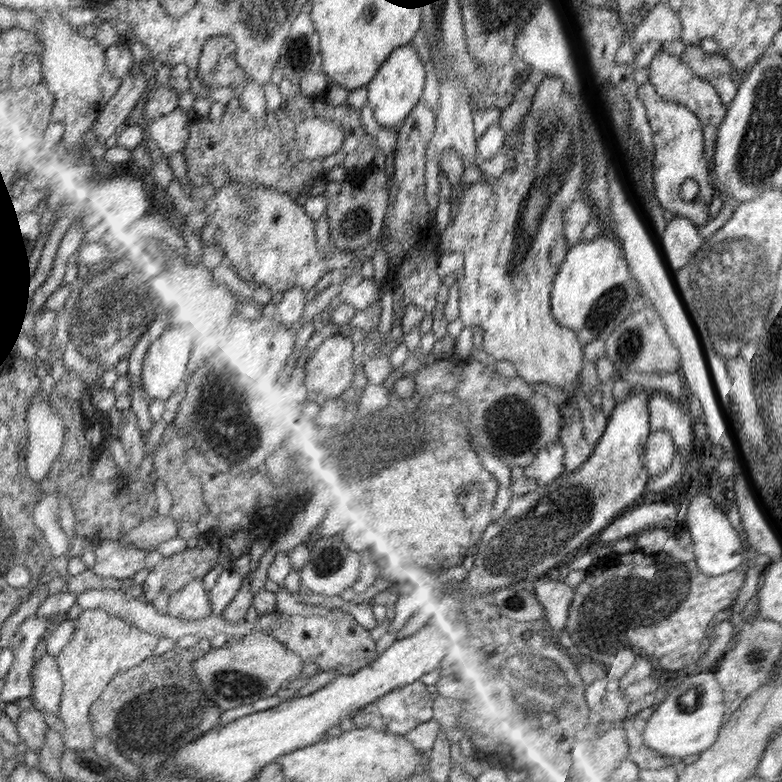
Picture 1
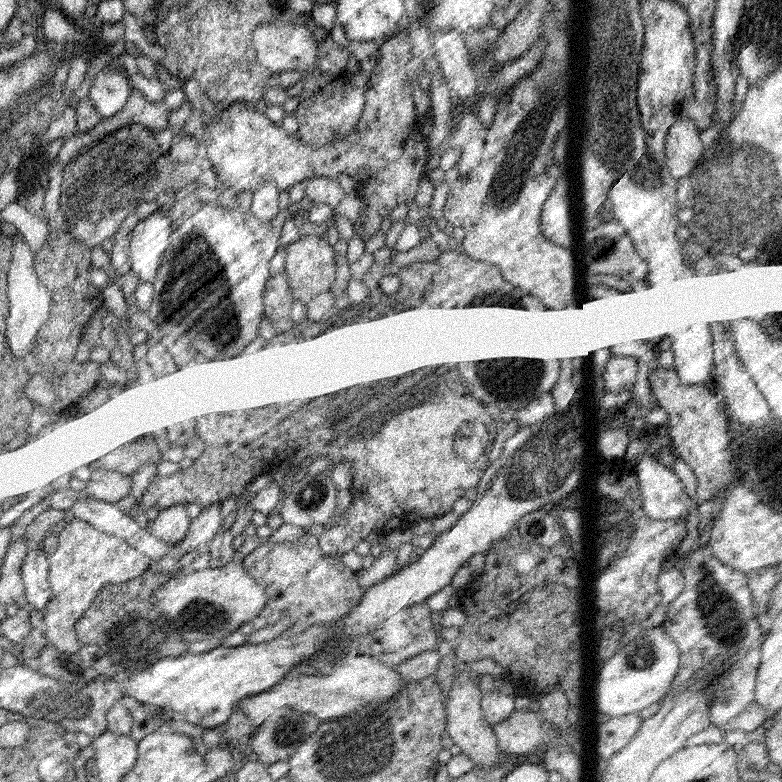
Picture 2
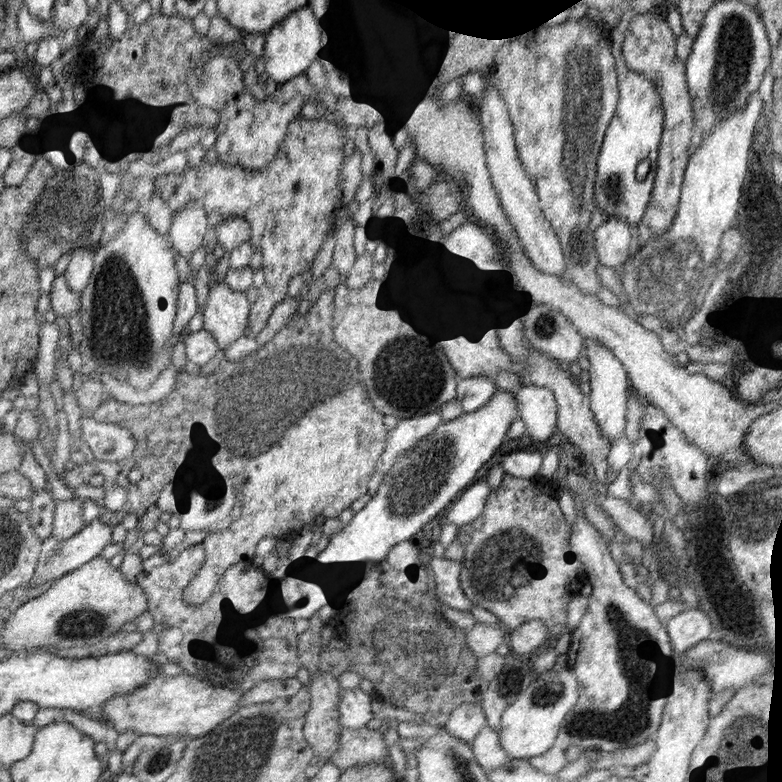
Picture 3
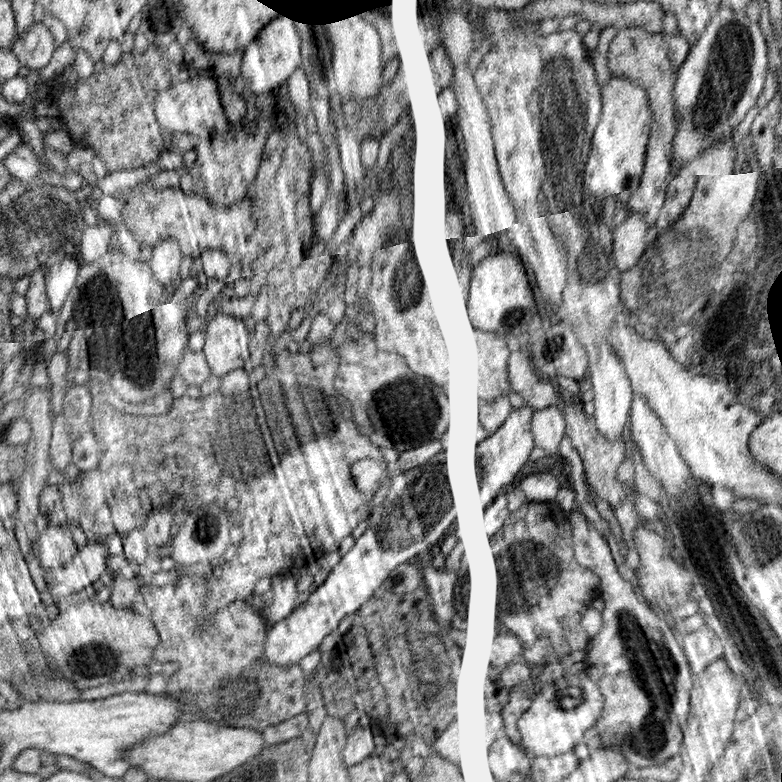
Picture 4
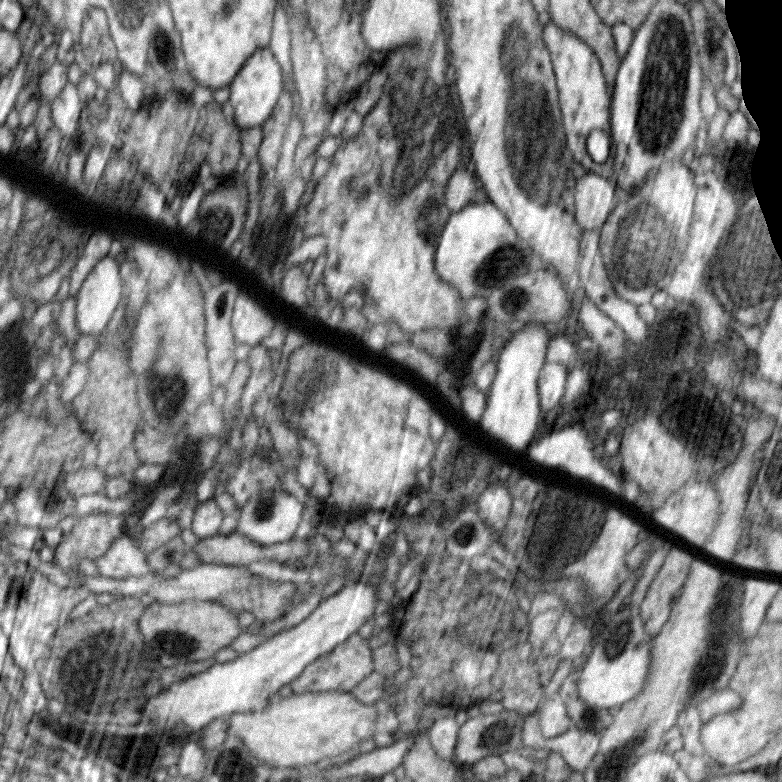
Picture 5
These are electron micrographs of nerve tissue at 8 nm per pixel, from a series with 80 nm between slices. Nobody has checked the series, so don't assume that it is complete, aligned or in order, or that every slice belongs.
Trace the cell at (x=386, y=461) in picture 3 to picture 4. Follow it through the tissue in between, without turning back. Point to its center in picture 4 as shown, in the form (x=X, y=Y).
(x=409, y=459)

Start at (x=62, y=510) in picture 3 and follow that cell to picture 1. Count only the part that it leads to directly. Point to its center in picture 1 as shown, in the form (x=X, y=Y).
(x=189, y=604)

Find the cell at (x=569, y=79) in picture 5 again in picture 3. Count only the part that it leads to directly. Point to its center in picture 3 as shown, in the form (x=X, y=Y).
(x=634, y=136)

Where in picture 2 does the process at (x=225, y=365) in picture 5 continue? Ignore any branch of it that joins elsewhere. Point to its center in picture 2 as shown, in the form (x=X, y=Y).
(x=280, y=303)

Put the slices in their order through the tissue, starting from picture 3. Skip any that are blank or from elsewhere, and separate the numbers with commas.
3, 4, 2, 1, 5

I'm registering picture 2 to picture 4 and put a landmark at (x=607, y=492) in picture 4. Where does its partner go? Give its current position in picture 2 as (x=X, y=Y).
(x=691, y=444)

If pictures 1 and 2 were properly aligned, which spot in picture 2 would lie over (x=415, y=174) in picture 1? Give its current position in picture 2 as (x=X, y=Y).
(x=394, y=89)

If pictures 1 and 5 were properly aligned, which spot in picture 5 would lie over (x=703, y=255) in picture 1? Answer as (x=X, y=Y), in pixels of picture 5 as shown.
(x=617, y=217)

